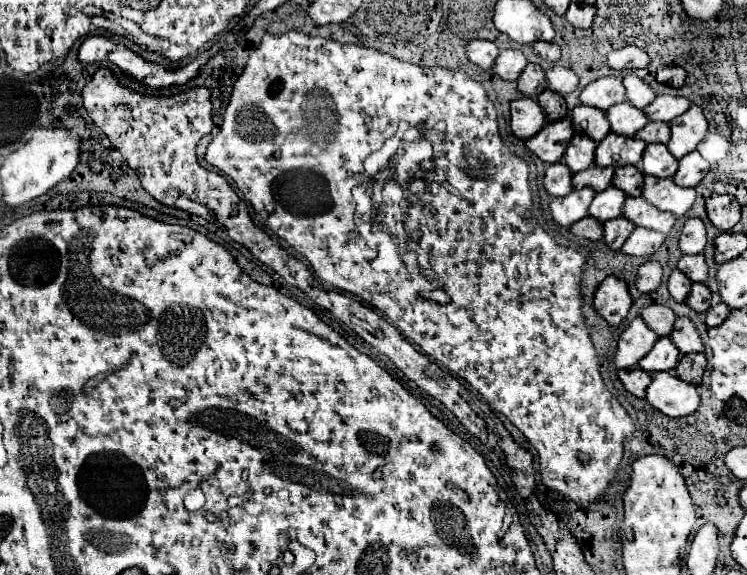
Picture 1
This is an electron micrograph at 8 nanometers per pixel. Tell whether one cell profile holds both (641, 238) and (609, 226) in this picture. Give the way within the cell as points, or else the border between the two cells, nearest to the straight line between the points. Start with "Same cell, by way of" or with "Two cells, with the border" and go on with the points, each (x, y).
Two cells, with the border (621, 250), (622, 245), (624, 245), (626, 239), (628, 239), (628, 237), (632, 234), (632, 231), (637, 226)

